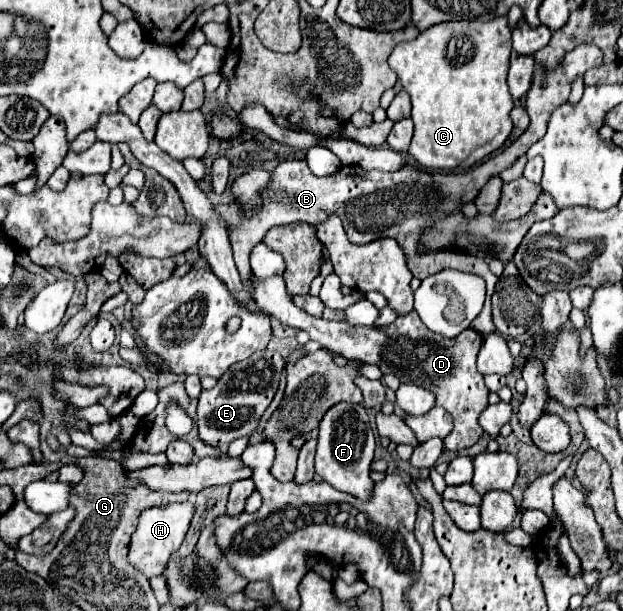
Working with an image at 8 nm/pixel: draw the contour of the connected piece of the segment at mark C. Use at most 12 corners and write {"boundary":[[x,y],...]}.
{"boundary":[[439,22],[389,56],[409,154],[467,170],[513,130],[511,28]]}

